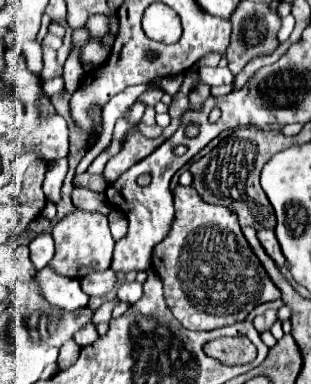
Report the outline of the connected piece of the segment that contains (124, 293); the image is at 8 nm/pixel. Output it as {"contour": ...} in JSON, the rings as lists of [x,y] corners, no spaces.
{"contour":[[[130,282],[130,284],[122,284],[118,290],[118,298],[122,302],[134,304],[138,298],[142,296],[142,284],[140,282]]]}

